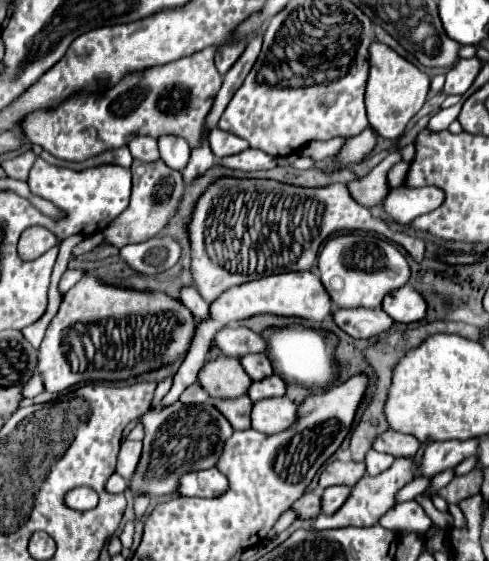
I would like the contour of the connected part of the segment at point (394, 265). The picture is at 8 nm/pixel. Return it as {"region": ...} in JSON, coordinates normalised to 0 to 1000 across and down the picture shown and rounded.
{"region":[[[703,417],[675,424],[650,460],[650,485],[683,549],[777,549],[789,524],[830,510],[838,474],[818,446],[777,417]]]}

